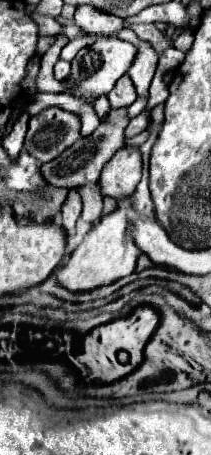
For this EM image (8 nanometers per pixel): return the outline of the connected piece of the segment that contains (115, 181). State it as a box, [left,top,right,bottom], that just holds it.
[99,144,143,200]

